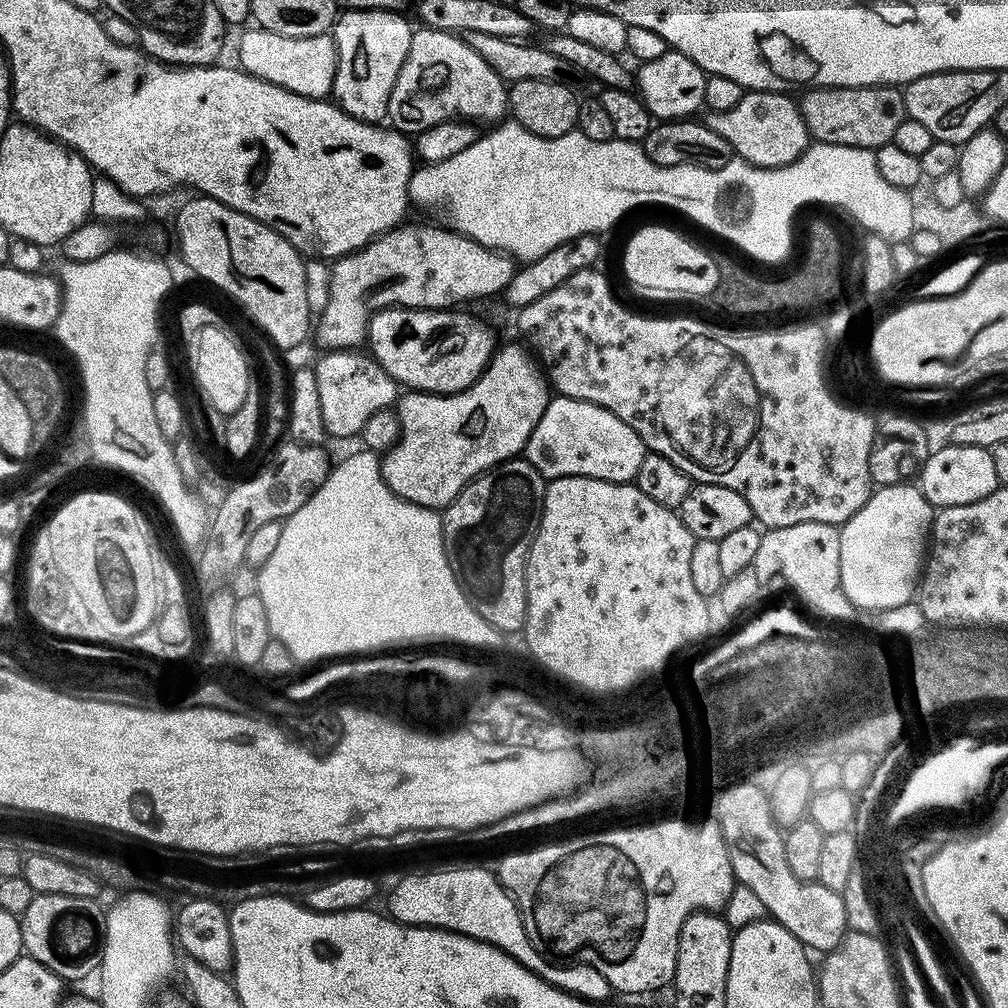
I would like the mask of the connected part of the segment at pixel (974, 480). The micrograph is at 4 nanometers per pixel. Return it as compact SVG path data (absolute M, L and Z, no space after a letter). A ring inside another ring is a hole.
M945 443L945 448L929 451L924 465L918 473L920 493L927 498L933 509L939 510L950 506L962 506L986 498L998 486L994 474L994 458L987 448L969 444Z

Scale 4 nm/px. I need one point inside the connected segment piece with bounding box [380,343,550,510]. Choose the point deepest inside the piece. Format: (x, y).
(447, 440)

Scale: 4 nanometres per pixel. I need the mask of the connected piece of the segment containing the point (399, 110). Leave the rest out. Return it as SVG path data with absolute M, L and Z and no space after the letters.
M417 27L410 38L410 54L398 70L398 82L390 90L387 119L395 131L405 134L424 132L443 120L500 122L508 112L506 82L459 35Z

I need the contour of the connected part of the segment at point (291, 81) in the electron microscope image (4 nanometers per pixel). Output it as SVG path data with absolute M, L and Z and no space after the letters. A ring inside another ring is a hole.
M255 31L240 36L238 64L243 71L306 98L323 100L331 97L336 73L336 42L331 35L290 38L273 32Z

